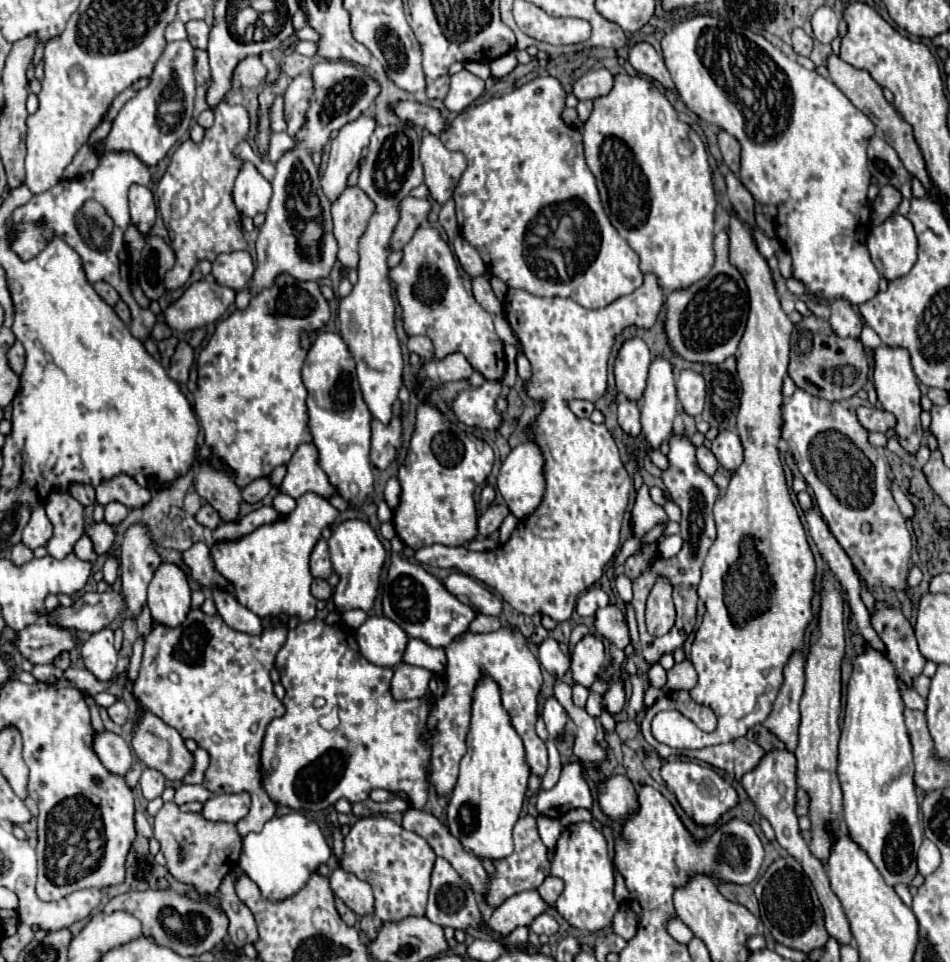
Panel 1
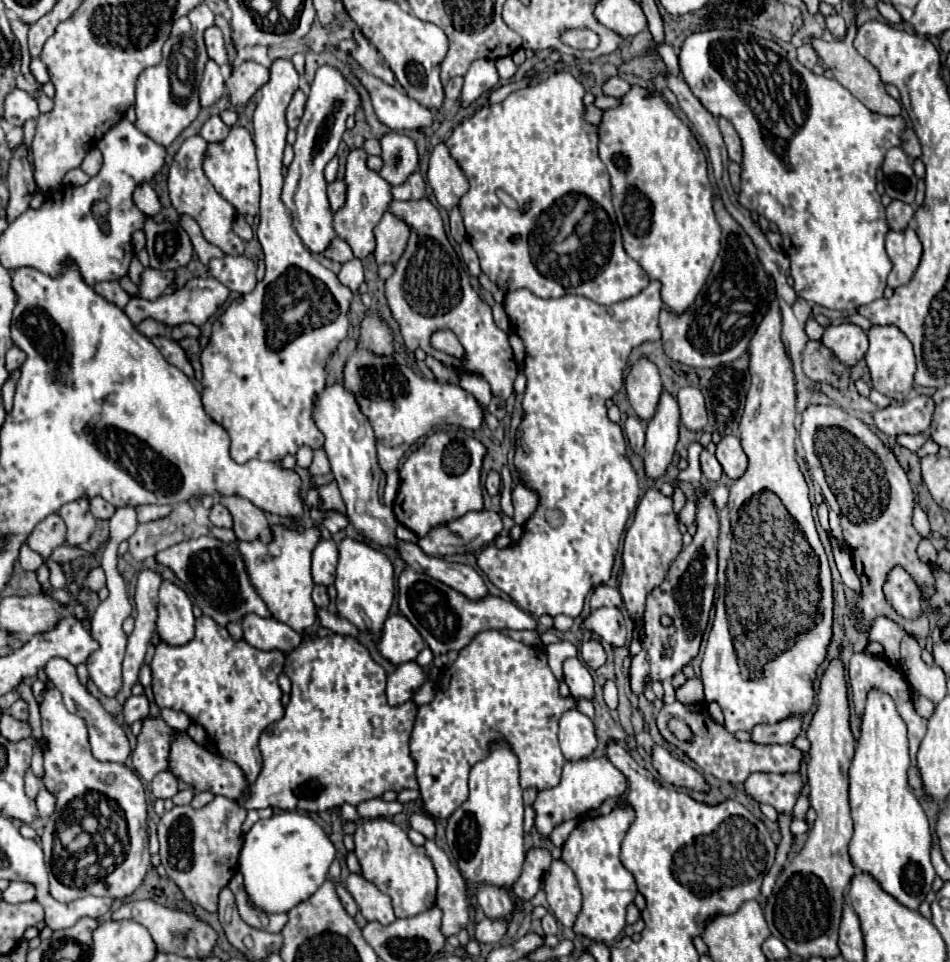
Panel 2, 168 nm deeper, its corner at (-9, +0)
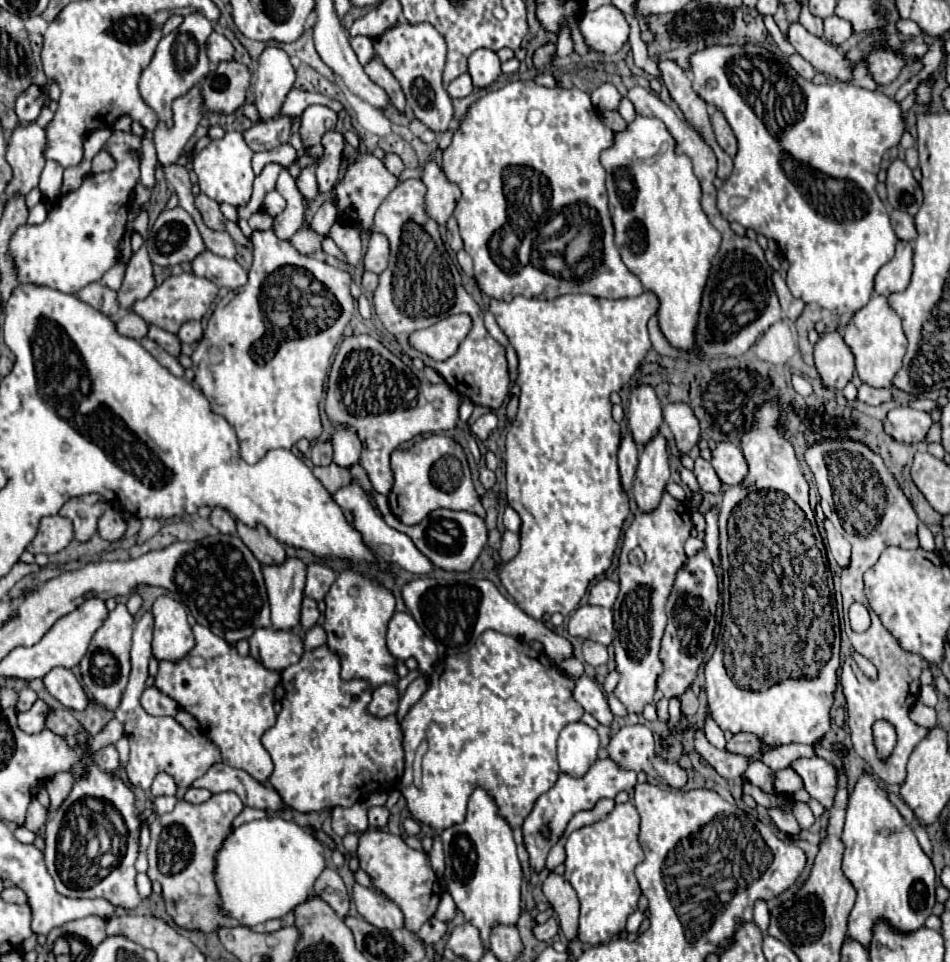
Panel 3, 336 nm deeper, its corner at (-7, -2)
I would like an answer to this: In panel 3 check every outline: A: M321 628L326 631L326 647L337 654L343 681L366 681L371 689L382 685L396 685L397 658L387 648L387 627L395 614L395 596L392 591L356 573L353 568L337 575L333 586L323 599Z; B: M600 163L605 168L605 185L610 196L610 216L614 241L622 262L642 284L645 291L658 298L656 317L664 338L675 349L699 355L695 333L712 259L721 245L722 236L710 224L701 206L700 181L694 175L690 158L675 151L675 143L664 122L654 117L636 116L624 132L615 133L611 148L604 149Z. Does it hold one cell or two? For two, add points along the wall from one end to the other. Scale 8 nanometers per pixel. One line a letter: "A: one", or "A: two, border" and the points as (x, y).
A: one
B: one

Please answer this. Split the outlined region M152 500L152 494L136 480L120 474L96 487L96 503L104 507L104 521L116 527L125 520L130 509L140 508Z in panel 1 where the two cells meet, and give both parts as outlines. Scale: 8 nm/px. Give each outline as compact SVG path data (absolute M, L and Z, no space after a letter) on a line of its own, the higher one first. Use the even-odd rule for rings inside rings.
M126 474L105 480L96 487L96 503L103 507L109 502L116 501L127 506L128 509L135 509L147 505L151 500L152 494Z
M109 502L104 506L104 521L110 526L116 527L125 520L126 516L130 512L130 509L121 502Z

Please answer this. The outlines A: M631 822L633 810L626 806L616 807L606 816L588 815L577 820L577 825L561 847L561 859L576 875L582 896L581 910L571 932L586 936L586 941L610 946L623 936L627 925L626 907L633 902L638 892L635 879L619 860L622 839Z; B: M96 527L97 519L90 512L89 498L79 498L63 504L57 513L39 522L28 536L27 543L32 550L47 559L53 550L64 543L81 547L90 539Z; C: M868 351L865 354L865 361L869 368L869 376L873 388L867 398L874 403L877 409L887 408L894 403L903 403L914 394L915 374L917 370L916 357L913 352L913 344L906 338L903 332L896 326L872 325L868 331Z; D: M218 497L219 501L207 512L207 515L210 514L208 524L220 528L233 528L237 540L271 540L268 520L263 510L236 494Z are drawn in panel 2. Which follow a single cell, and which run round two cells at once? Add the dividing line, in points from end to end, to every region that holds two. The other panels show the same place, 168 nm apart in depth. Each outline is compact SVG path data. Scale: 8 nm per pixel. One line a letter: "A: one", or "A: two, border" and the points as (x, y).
A: one
B: two, border (57, 513), (66, 527), (65, 542)
C: two, border (872, 389), (887, 395), (895, 402)
D: two, border (218, 501), (231, 515), (233, 527)

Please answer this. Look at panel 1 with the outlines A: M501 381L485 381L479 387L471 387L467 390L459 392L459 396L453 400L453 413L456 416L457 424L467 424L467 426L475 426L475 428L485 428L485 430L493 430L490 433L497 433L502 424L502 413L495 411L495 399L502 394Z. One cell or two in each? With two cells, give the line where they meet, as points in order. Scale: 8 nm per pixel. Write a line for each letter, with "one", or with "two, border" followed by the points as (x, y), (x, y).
A: one

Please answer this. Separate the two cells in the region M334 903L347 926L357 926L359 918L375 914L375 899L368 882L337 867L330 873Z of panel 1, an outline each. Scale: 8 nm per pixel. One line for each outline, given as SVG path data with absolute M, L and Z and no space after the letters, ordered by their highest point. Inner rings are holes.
M337 867L330 873L329 881L334 897L338 897L355 912L357 917L375 914L375 899L368 882Z
M334 897L334 903L337 907L337 911L339 912L342 920L344 920L345 924L351 927L357 926L359 922L359 917L355 915L355 912L349 909L348 906L346 906L346 904L342 902L342 900L338 897Z

